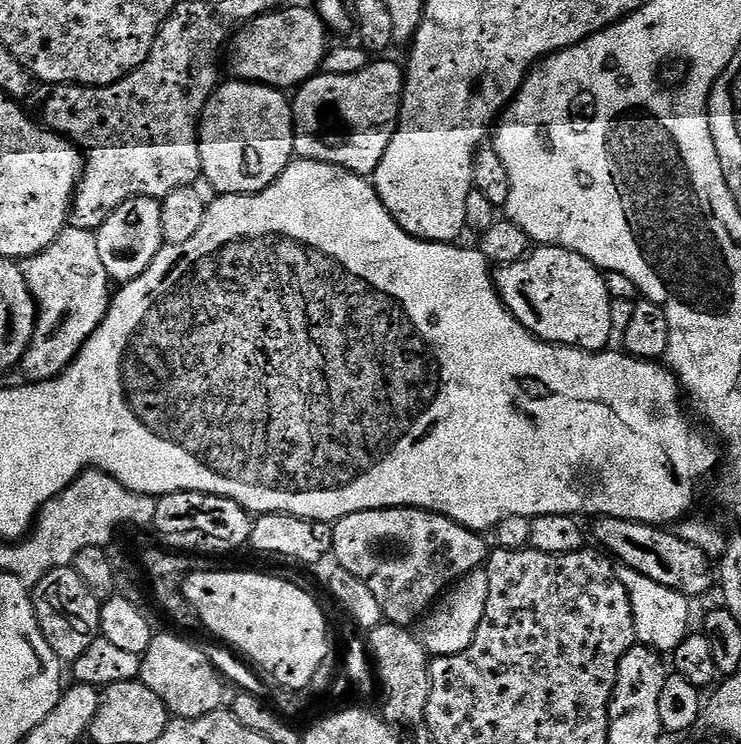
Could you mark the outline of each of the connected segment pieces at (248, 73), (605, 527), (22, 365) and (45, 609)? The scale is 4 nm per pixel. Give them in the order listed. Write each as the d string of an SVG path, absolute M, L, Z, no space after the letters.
M311 7L308 8L288 8L285 12L273 10L267 12L264 16L256 16L247 24L243 25L231 37L230 51L226 56L226 64L232 67L232 72L237 81L255 82L257 84L266 84L281 90L292 90L311 80L313 76L321 71L324 63L324 54L326 51L326 29L324 23L320 21L319 16Z
M601 516L593 524L596 525L590 528L590 532L596 535L597 542L601 544L599 547L623 567L636 570L687 598L704 596L711 590L713 557L685 540L683 535L676 533L675 536L672 530L658 524L643 524L626 518Z
M71 226L64 229L64 233L60 235L53 244L48 246L46 250L42 250L36 256L30 256L22 264L24 270L24 277L26 278L26 286L30 290L30 294L36 303L36 329L32 335L30 346L26 350L23 360L20 361L18 368L19 371L24 371L29 381L39 382L41 380L53 380L56 376L61 376L64 371L72 364L72 359L77 356L82 350L82 346L94 334L94 330L98 330L98 326L104 321L104 315L108 312L108 305L110 303L110 281L106 274L106 266L102 266L102 257L98 254L98 242L96 241L95 232L87 232L86 230L78 230Z
M60 567L48 573L32 590L33 604L43 636L62 662L71 664L99 637L101 600L82 580L75 567Z

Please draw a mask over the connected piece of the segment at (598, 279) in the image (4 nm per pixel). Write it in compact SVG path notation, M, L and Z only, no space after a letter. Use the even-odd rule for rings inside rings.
M536 246L523 260L499 265L494 272L494 283L509 314L531 336L546 344L602 352L614 339L610 322L613 298L606 290L604 272L582 258L582 254L565 248Z

